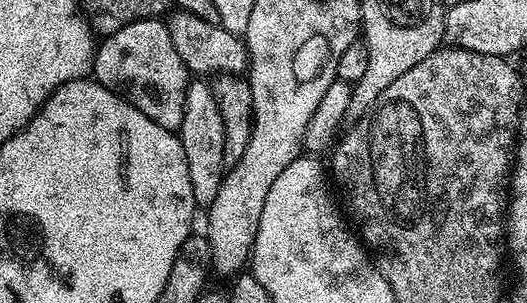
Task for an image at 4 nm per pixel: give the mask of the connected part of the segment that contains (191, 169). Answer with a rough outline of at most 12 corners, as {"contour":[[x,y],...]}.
{"contour":[[190,82],[179,128],[191,193],[207,209],[227,164],[208,82]]}

